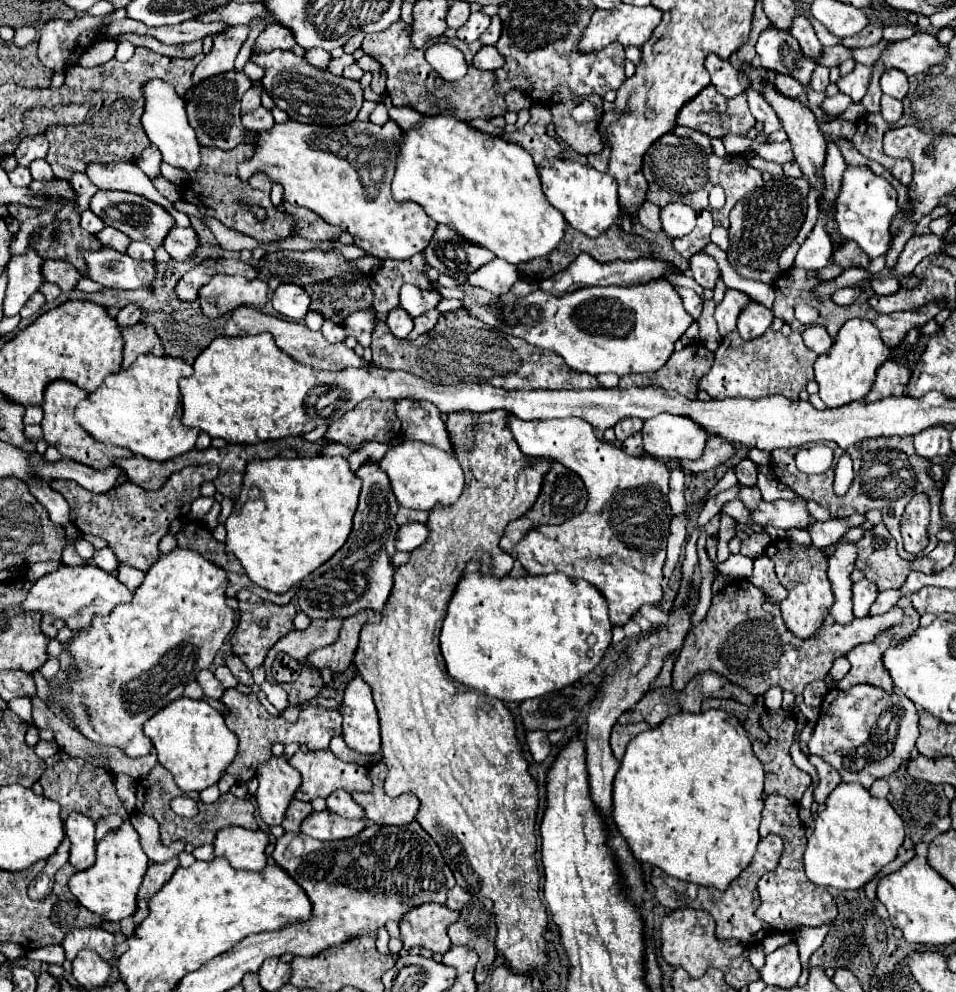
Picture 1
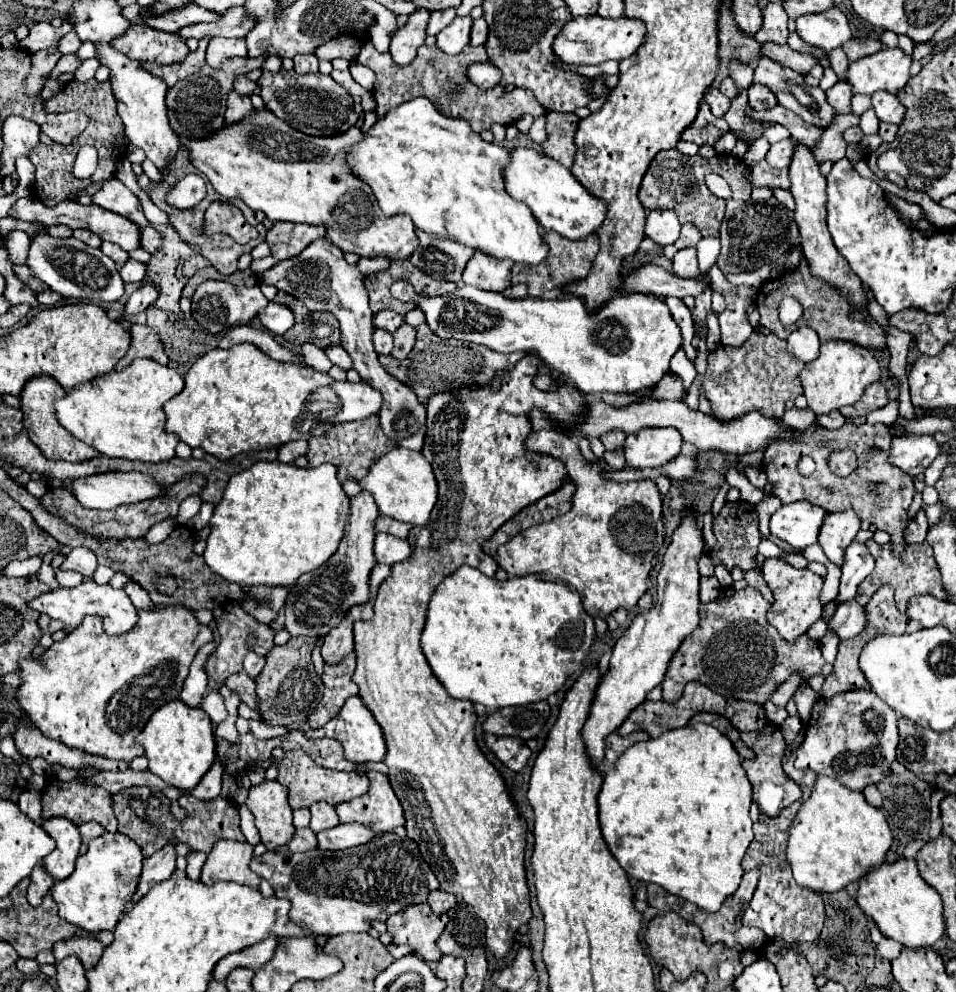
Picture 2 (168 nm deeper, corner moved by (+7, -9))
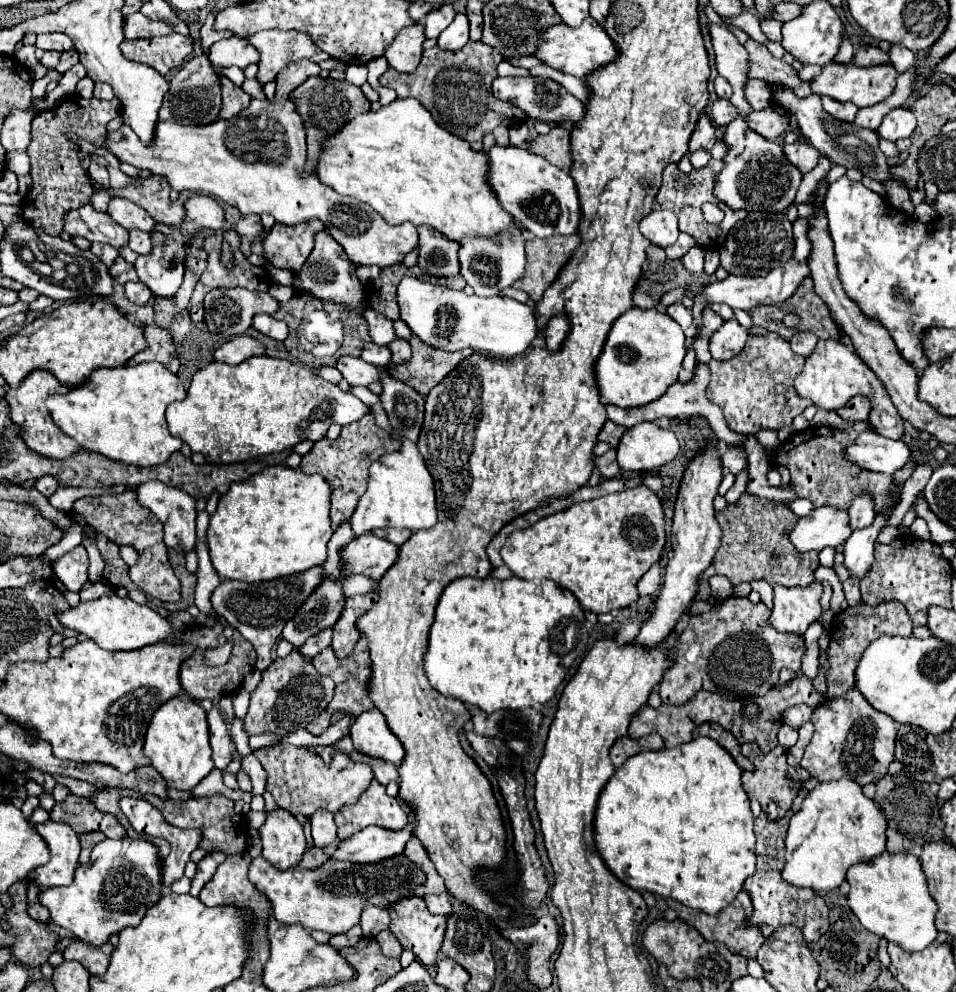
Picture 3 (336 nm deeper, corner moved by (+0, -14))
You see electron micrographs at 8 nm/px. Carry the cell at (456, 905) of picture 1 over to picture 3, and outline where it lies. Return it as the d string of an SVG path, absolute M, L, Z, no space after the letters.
M426 894L424 896L426 900L426 906L432 914L450 914L452 912L452 902L448 898L448 894L442 894L442 896L436 896L436 894Z

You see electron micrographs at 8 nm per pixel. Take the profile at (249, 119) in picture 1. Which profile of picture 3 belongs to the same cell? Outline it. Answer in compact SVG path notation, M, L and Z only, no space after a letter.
M222 76L222 80L220 80L220 82L222 82L222 88L224 88L220 118L228 120L228 118L236 116L240 110L244 110L244 108L250 104L250 100L252 100L252 98L250 98L242 88L234 86L226 76Z

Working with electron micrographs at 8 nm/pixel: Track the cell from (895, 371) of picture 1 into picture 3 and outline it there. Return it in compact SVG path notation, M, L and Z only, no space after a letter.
M854 396L844 408L838 410L838 414L844 420L868 420L870 410L872 410L872 404L866 396Z

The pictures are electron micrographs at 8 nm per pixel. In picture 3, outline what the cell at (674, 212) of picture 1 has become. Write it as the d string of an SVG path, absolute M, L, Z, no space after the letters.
M652 210L644 220L640 222L640 232L656 246L668 248L676 244L678 240L678 220L674 212L664 212L664 210Z

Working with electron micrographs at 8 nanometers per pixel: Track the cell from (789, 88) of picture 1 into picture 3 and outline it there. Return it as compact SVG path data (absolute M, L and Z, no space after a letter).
M748 80L746 84L746 98L754 110L768 108L772 104L772 92L770 86L764 84L764 80Z

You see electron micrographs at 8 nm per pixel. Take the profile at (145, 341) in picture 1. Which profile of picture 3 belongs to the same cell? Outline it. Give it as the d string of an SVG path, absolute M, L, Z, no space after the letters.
M146 326L144 338L148 342L148 348L142 350L140 354L136 354L134 358L130 358L128 366L136 366L140 362L152 362L154 360L154 362L164 364L172 374L176 374L178 372L178 358L176 358L172 336L168 334L168 330L158 328L158 326Z

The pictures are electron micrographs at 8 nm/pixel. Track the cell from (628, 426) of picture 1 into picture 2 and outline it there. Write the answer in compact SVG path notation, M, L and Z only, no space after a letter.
M609 431L609 433L601 435L599 439L601 439L601 443L605 445L607 451L613 451L613 449L619 449L619 447L623 445L623 441L625 441L625 433L623 433L623 431Z

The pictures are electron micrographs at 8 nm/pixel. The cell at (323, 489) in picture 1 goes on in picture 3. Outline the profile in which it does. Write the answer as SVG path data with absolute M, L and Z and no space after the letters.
M270 466L246 482L236 482L220 498L216 514L210 518L208 526L208 548L212 566L222 578L240 580L240 582L264 582L276 580L282 576L292 576L306 572L314 566L326 562L326 546L332 538L332 520L330 520L330 496L332 486L320 474L304 474L288 466Z

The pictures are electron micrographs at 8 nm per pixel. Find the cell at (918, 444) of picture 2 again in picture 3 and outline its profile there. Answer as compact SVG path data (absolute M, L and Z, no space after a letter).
M876 432L860 434L846 454L858 466L882 474L894 474L914 460L912 448L904 440L890 440Z

